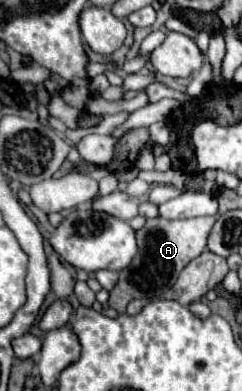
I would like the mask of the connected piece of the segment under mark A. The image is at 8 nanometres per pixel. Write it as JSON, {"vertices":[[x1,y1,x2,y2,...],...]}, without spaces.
{"vertices":[[159,216,147,220,147,224,141,230,137,230,139,252,133,264,127,268,129,276,119,278,117,286,109,292,109,306,119,314,123,314,127,302,131,302,133,298,159,298,167,290,171,290,173,284,177,282,179,272,207,248,209,230,213,228,215,220,217,220,215,216,187,220,167,220]]}

